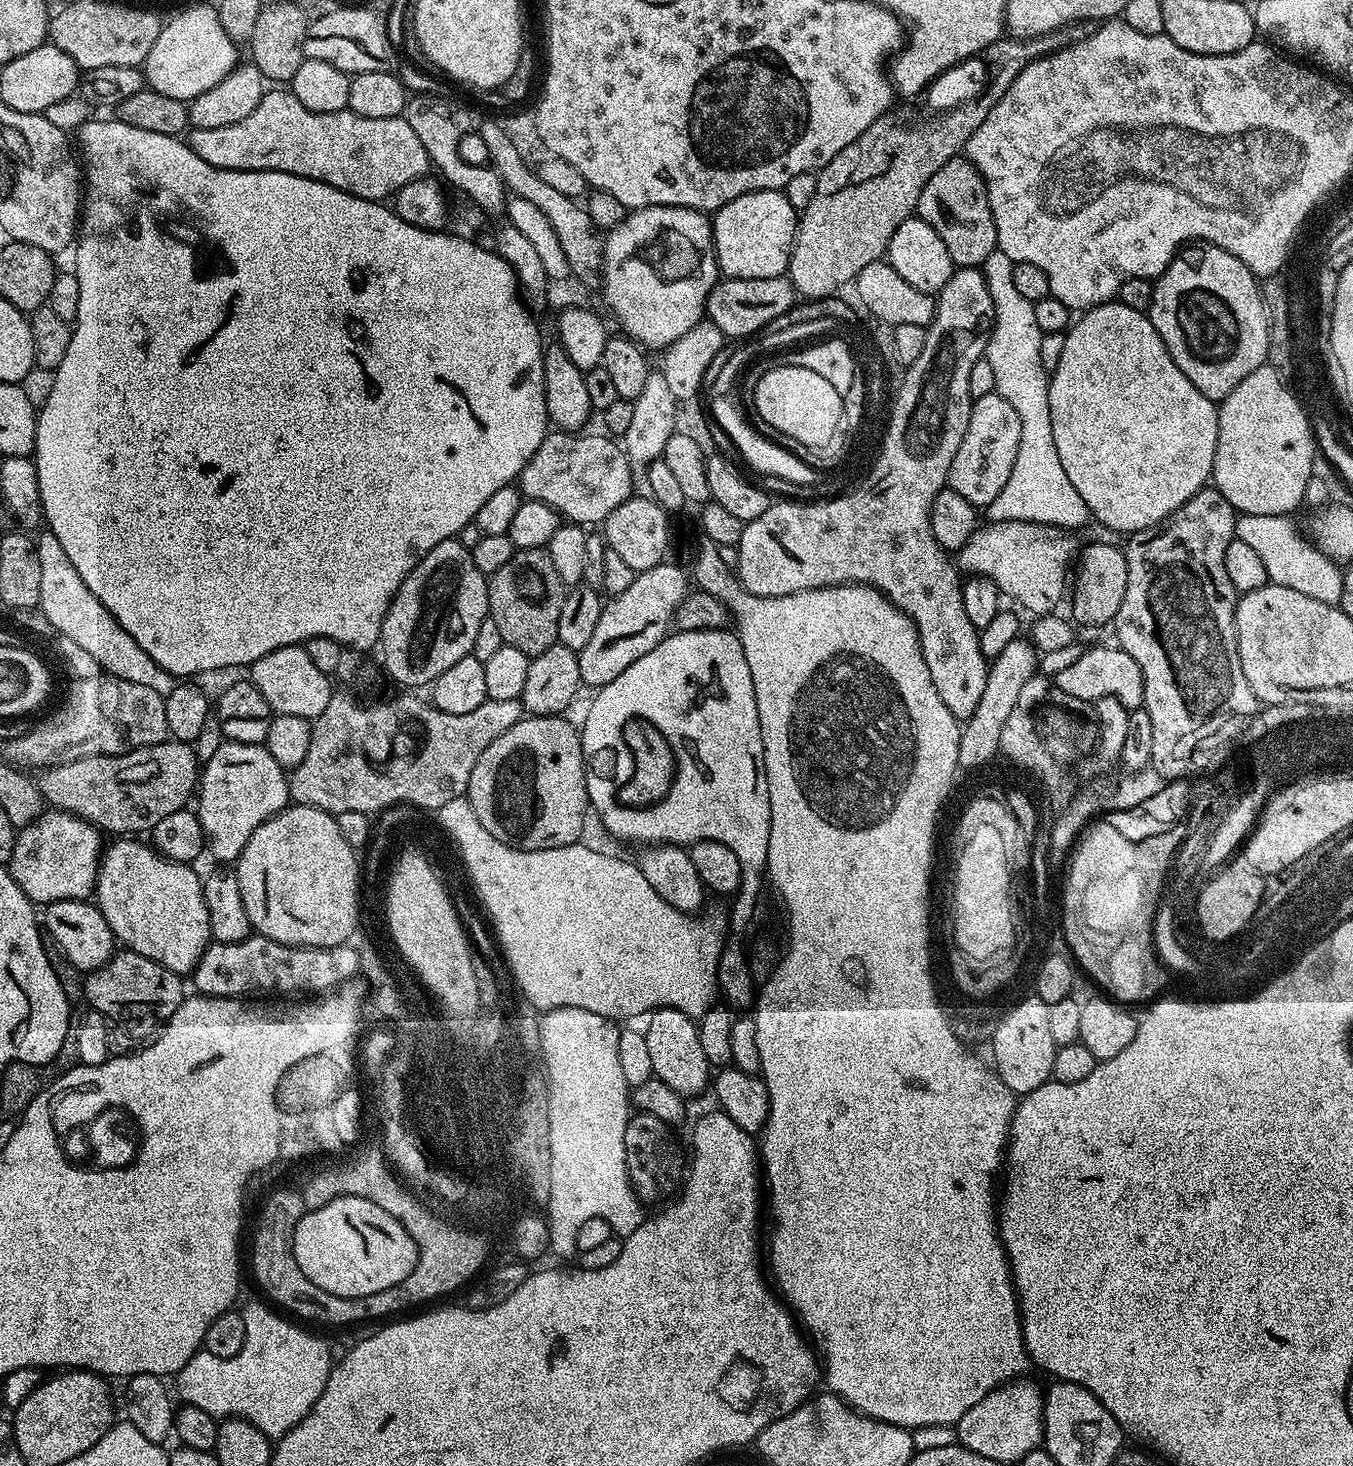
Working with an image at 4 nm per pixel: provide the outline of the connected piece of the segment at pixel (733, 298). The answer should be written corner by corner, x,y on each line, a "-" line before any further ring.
787,275
745,280
724,278
715,284
712,293
708,295
706,316
714,326
718,326
725,338
752,336
759,328
767,329
768,324
778,318
778,314
786,314
786,310
797,303
797,290

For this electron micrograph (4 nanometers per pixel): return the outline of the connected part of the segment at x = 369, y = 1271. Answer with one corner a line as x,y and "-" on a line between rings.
335,1196
320,1209
306,1214
298,1222
291,1244
300,1275
310,1278
319,1291
342,1298
362,1298
398,1286
398,1282
412,1273
420,1257
414,1238
404,1229
402,1222
390,1218
382,1206
374,1206
374,1202
361,1196

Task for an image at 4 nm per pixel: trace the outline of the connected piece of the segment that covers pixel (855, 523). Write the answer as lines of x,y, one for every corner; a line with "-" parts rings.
979,267
956,268
952,277
946,282
944,289
936,296
936,316
927,327
926,347
923,348
922,354
918,357
918,362
914,362
903,373
903,378
906,379
907,384
904,384
903,392
900,393
899,404
896,404
895,419
892,420
887,447
884,449
878,466
874,468
873,477
865,484
865,488
856,492
855,495
848,492
848,499
844,500
838,500
833,495
826,500
817,499
815,502
806,502
806,512
800,512
800,502
788,502
788,510
769,510
768,508
766,514
762,514
762,518
754,518
743,525
743,532
738,536
738,547
734,552
736,553
734,571
740,577
740,584
746,591
755,596
785,596
815,588
837,588
839,584
867,584
870,588
878,589
894,607
901,608
911,618
912,625
915,626
920,639
922,658
926,658
926,666
930,670
930,682
934,682
934,690
938,690
938,698
942,698
942,702
946,702
946,710
950,710
950,714
954,714
956,719
961,722
972,717
978,706
978,701
982,698
982,690
986,690
990,660
989,657
982,654
979,631
970,622
970,617
966,615
962,603
962,590
960,589
961,573
948,549
940,545
938,538
934,538
934,530
930,530
930,510
934,506
934,498
947,485
950,462
954,462
954,454
958,454
958,446
962,446
962,434
966,434
966,426
970,426
970,410
974,399
970,394
970,370
973,369
974,362
985,359
988,351
988,335
992,333
992,321
995,318
996,307
990,298
990,290
986,286
983,271

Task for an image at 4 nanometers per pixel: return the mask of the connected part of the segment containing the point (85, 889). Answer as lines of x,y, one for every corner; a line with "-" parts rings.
59,810
41,811
33,824
16,833
12,857
6,867
14,882
36,906
59,900
88,900
96,891
96,875
102,855
102,833
89,820

